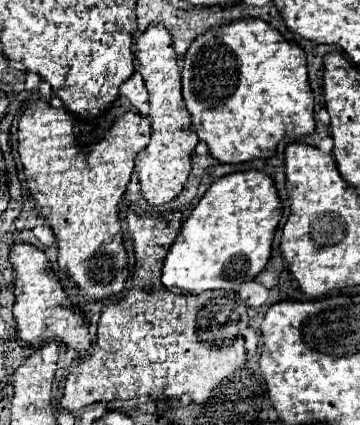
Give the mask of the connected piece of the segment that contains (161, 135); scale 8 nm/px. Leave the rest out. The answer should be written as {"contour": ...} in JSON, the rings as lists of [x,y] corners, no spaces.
{"contour":[[[151,25],[135,41],[137,45],[137,71],[141,73],[145,87],[149,91],[149,121],[151,121],[151,141],[135,159],[135,173],[139,175],[141,195],[149,205],[163,205],[175,199],[191,171],[191,155],[199,139],[191,133],[191,119],[185,111],[181,97],[181,77],[177,69],[177,55],[173,49],[173,39],[161,25]]]}

